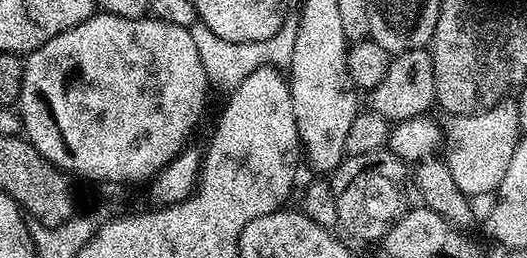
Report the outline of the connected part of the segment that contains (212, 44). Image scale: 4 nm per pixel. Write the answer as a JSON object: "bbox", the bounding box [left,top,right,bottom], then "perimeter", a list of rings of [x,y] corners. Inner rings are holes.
{"bbox":[188,19,297,95],"perimeter":[[[197,19],[188,27],[191,40],[195,42],[195,51],[199,51],[199,63],[203,63],[203,71],[207,75],[210,86],[214,90],[222,89],[225,95],[233,92],[255,71],[264,65],[287,67],[291,63],[291,51],[295,51],[295,35],[297,34],[296,20],[287,19],[279,27],[279,31],[266,41],[252,41],[251,43],[231,43],[227,39],[219,39],[211,27],[207,27]]]}

